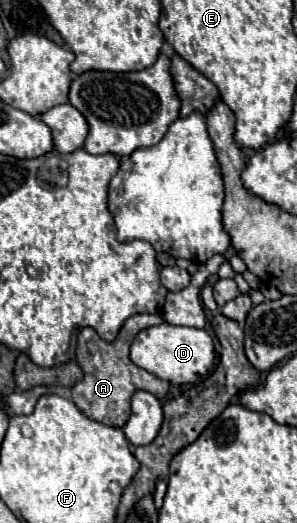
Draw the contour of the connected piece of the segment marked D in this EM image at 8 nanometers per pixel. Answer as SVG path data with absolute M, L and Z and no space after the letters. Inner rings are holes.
M161 322L157 326L141 330L135 336L135 340L131 342L131 360L139 368L159 376L161 380L167 380L171 384L191 384L199 382L213 368L215 348L211 336L205 330Z

